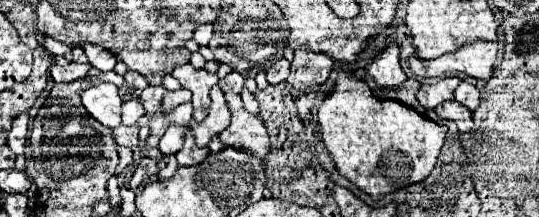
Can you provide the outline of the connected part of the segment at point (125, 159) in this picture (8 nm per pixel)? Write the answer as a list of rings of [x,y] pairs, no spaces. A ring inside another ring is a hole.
[[[119,146],[118,155],[120,161],[116,168],[115,175],[121,174],[128,165],[133,163],[133,153],[130,148]]]

